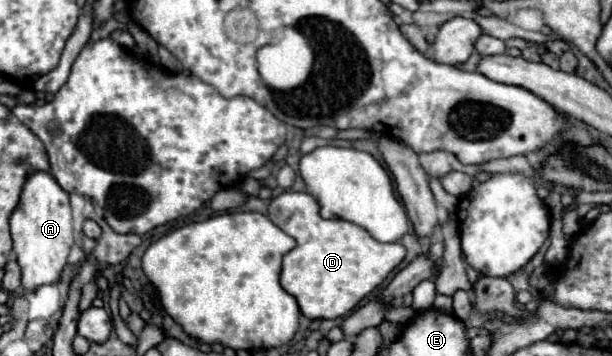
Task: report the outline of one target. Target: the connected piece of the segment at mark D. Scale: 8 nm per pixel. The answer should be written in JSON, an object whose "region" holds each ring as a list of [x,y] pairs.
{"region":[[[287,191],[269,203],[267,215],[281,231],[291,235],[297,245],[283,257],[281,287],[293,295],[299,309],[309,319],[339,319],[371,295],[387,275],[403,261],[401,243],[381,243],[371,233],[351,221],[323,219],[319,205],[305,191]]]}

